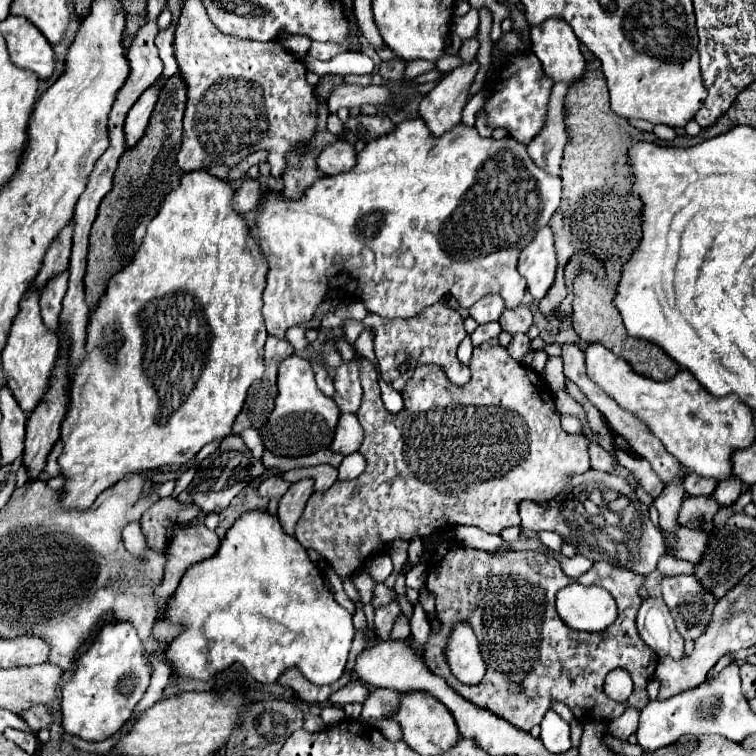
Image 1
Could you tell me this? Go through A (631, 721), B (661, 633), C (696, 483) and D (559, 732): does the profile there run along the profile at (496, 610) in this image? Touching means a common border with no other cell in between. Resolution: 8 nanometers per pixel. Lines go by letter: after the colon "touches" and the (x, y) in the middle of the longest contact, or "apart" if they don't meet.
A: touches (625, 710)
B: touches (640, 635)
C: apart
D: touches (544, 715)

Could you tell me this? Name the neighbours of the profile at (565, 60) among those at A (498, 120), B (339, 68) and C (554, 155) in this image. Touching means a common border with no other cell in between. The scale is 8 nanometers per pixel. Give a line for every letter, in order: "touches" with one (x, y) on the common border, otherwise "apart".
A: touches (541, 66)
B: apart
C: touches (562, 82)

